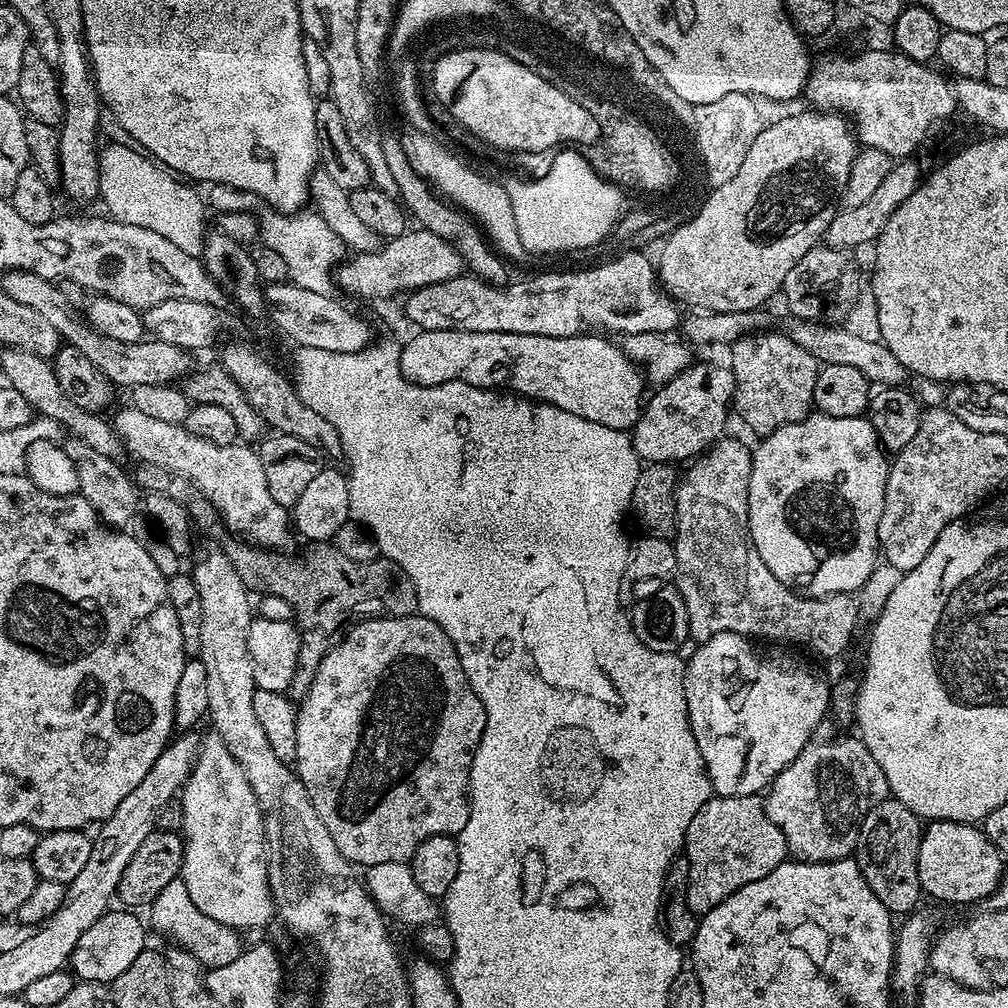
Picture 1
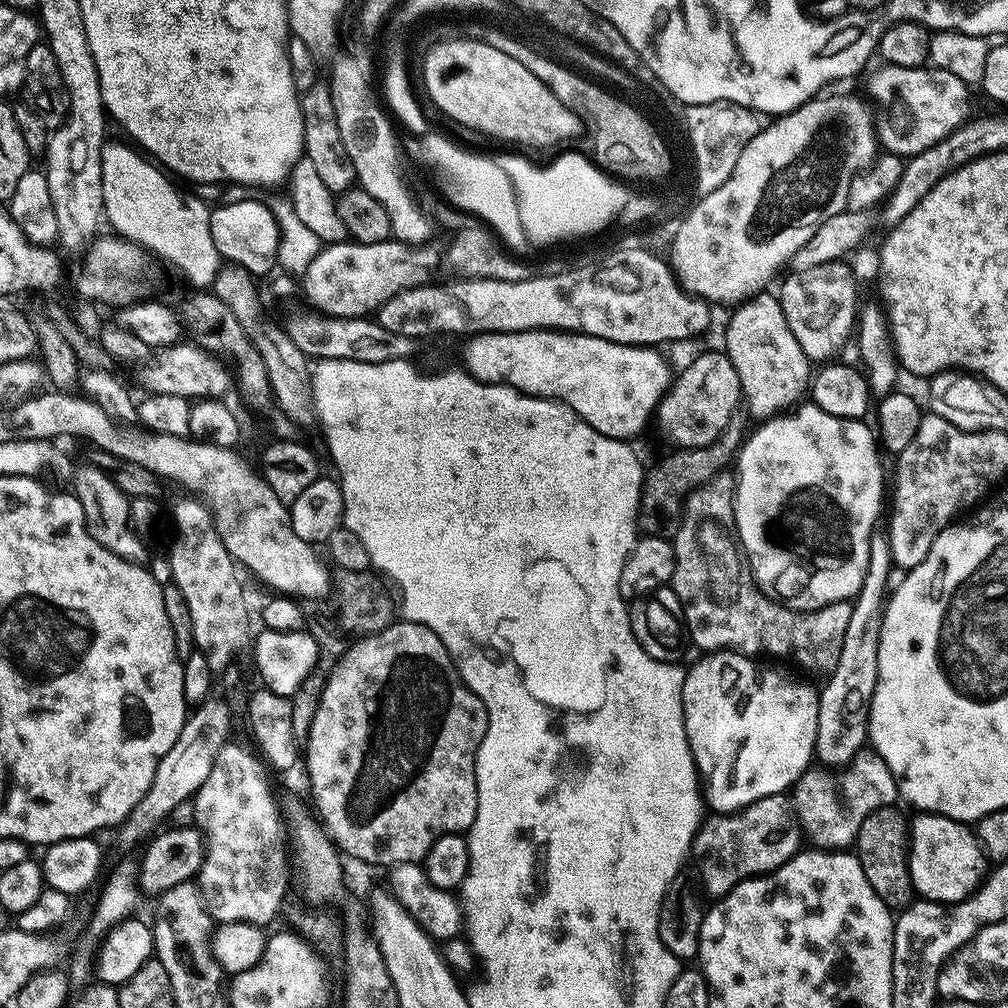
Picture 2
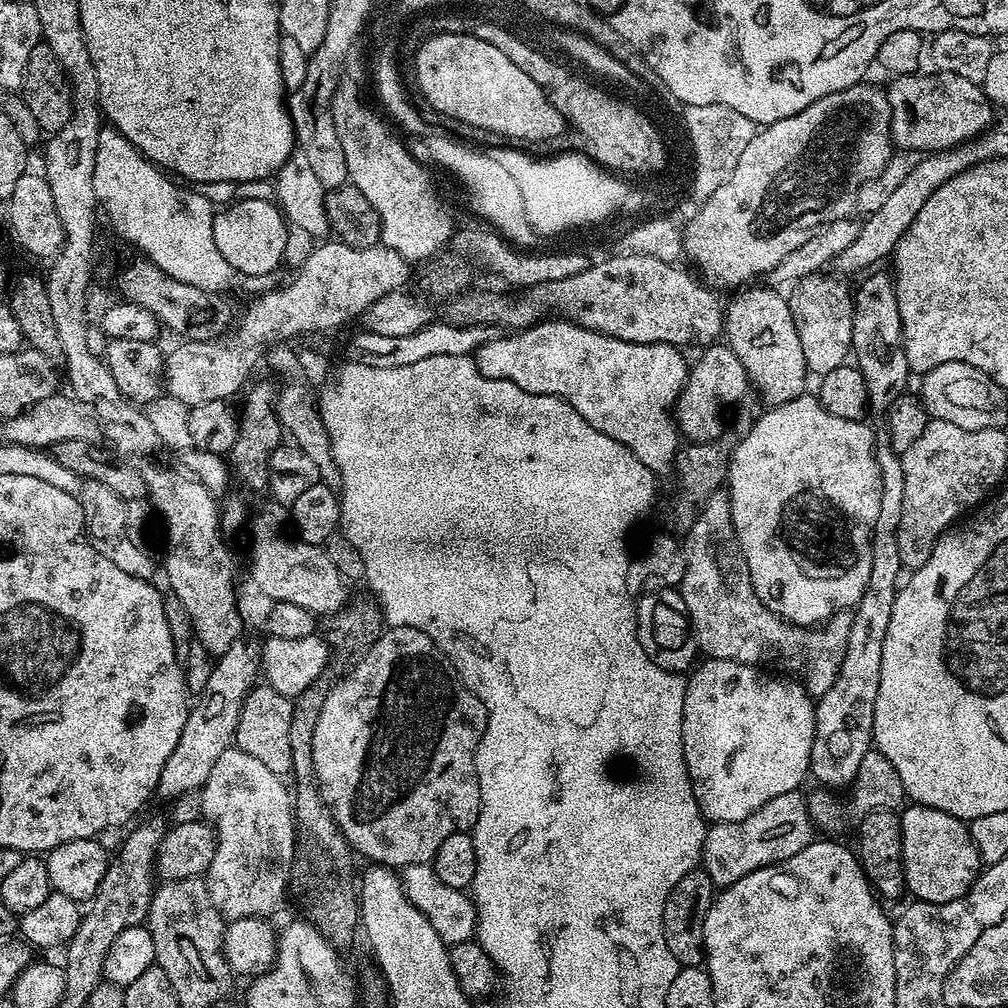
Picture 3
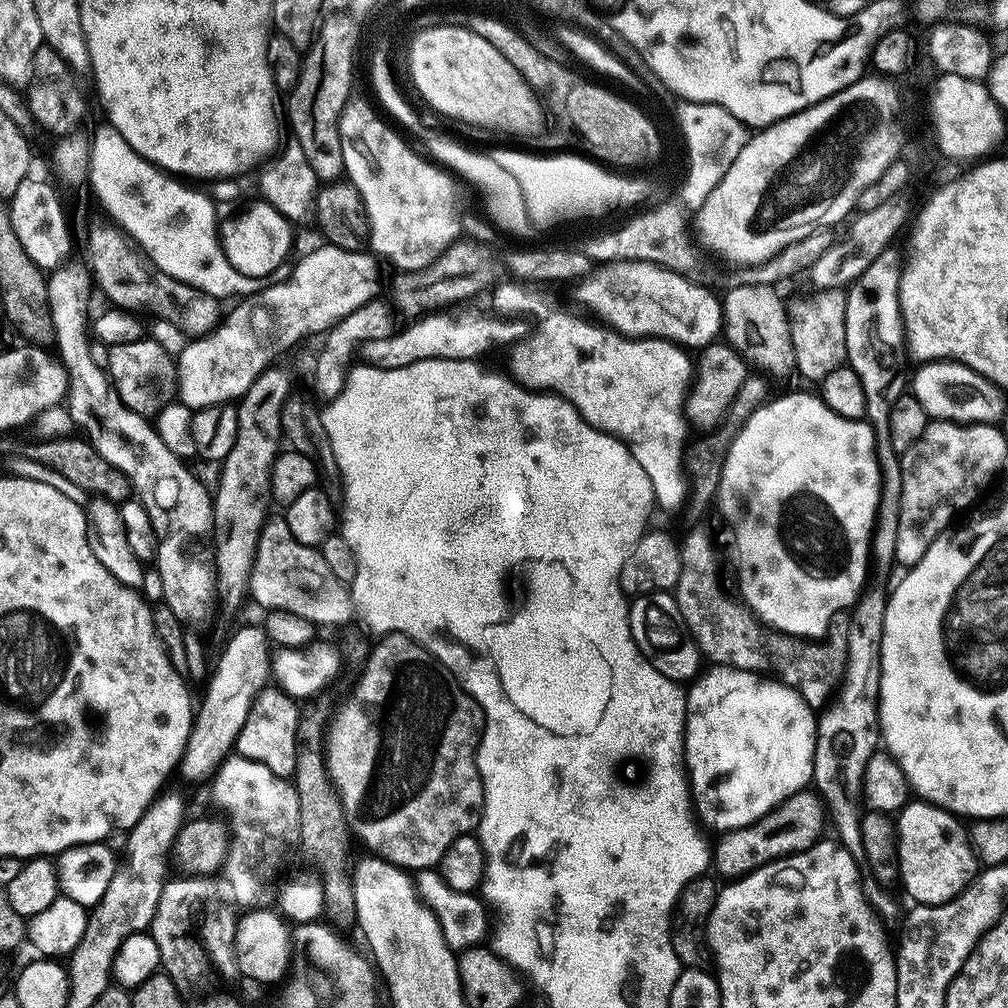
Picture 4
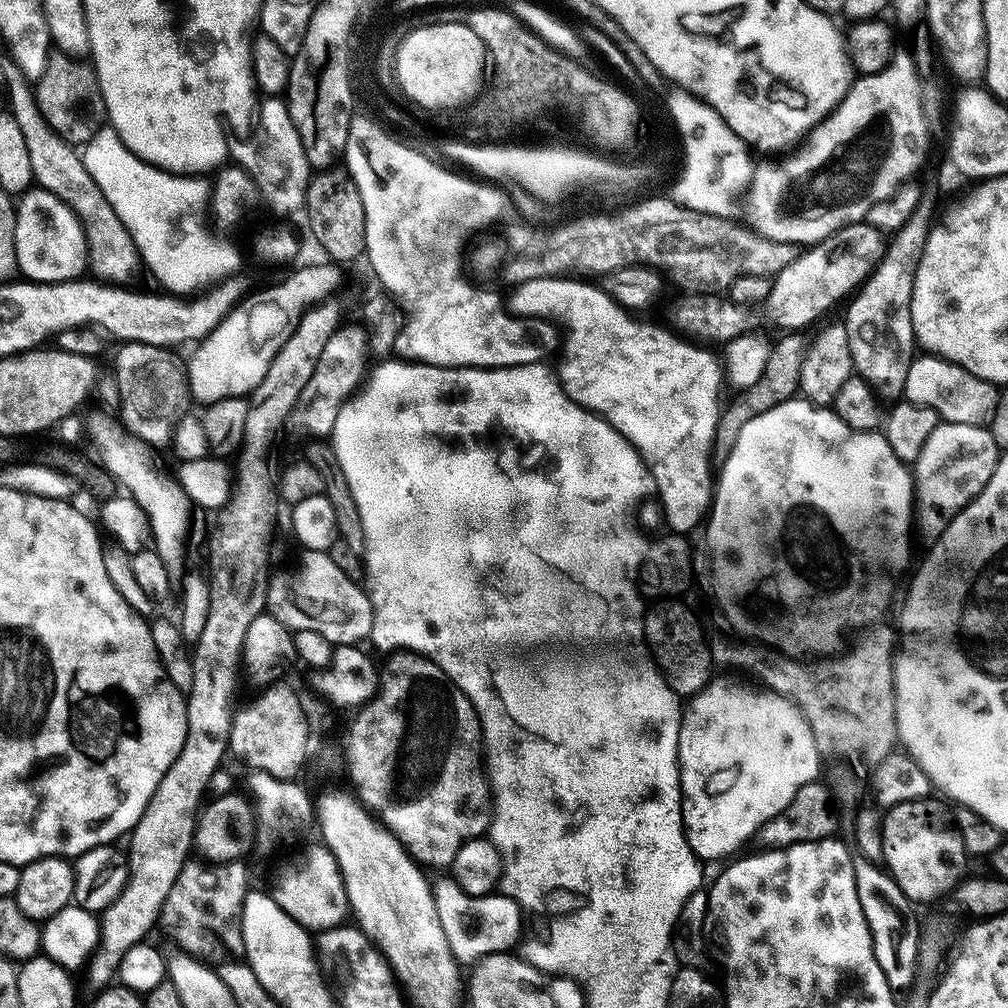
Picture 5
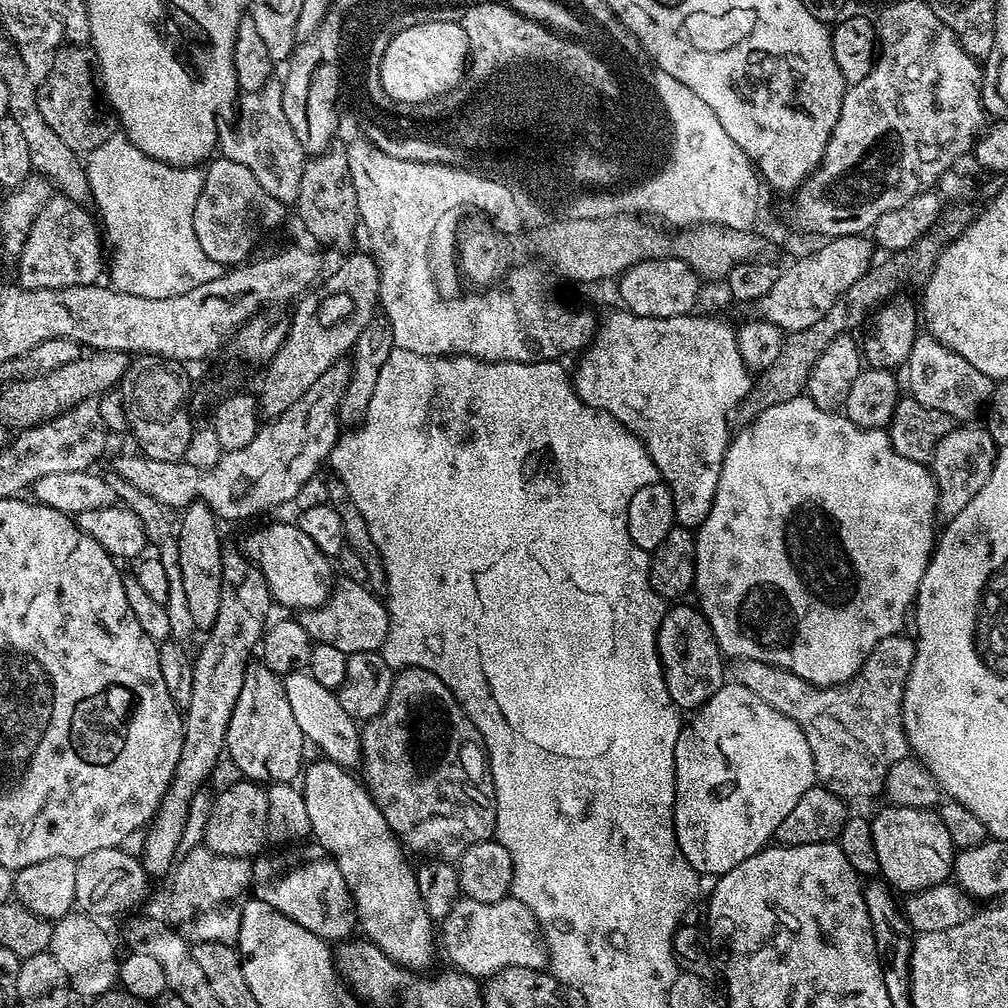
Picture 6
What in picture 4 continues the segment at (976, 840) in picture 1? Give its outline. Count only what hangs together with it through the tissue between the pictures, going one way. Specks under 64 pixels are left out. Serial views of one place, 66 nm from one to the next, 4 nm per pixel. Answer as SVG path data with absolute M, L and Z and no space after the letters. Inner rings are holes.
M919 798L913 799L899 809L894 820L898 880L899 883L904 883L905 890L913 896L913 901L916 904L945 904L950 902L976 879L978 875L976 852L972 848L972 841L965 825L963 828L959 823L963 824L953 813Z

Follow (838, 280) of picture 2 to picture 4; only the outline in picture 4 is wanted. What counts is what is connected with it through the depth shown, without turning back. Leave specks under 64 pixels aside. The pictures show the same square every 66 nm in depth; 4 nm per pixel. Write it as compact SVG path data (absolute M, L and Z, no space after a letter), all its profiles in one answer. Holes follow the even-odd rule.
M826 288L814 292L814 296L809 300L800 300L796 306L790 310L790 320L792 326L792 345L796 355L797 373L801 372L808 380L819 382L825 380L835 368L841 367L845 363L846 350L846 302L845 293L838 288Z

